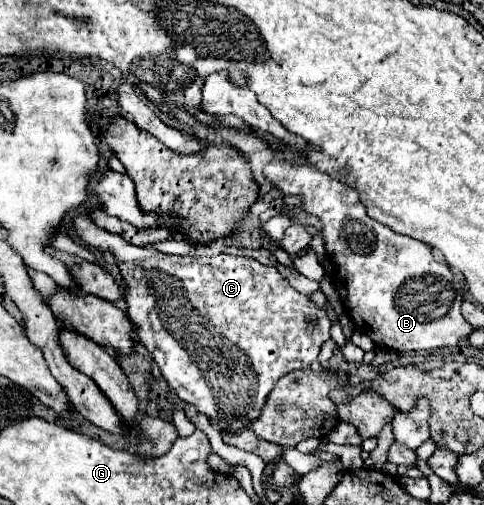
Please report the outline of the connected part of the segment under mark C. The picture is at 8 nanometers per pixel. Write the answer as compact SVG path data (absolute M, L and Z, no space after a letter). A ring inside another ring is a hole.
M77 215L73 221L73 237L79 237L79 241L83 241L83 245L91 245L91 249L99 251L99 253L113 253L117 267L123 275L125 281L125 303L127 303L127 317L133 321L135 325L135 335L137 339L149 349L149 353L153 355L155 363L161 369L163 379L167 381L169 387L175 387L175 393L179 399L183 399L185 403L195 405L201 413L209 415L211 421L215 421L217 425L223 425L223 431L239 431L245 425L251 423L251 419L255 419L265 403L265 397L269 395L269 391L273 389L273 385L277 383L279 377L283 377L289 371L295 369L307 369L311 367L311 363L317 361L319 349L321 345L329 339L329 329L331 329L331 321L327 317L327 313L323 309L319 309L307 295L301 295L299 291L295 291L289 281L275 269L269 265L259 263L253 257L235 257L235 255L217 255L217 257L179 257L179 255L165 255L159 251L153 251L149 247L135 247L131 243L127 243L123 237L115 235L115 233L107 233L105 229L99 229L89 215ZM305 315L315 315L319 319L317 327L313 331L305 329Z

